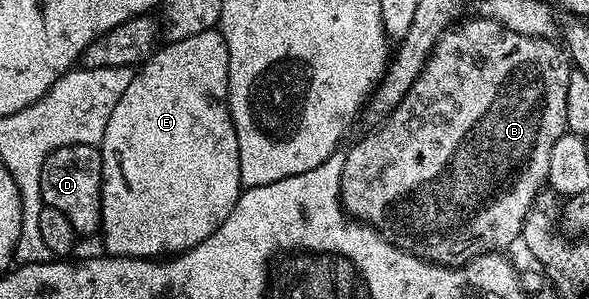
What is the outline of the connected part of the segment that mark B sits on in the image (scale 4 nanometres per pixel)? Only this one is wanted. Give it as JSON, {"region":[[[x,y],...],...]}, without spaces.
{"region":[[[472,17],[467,23],[459,22],[451,26],[434,43],[426,63],[416,81],[404,93],[404,97],[394,106],[389,116],[367,139],[362,139],[354,148],[346,151],[346,160],[341,164],[344,173],[340,177],[340,194],[342,206],[351,219],[359,223],[368,223],[382,234],[389,243],[425,259],[428,263],[438,263],[441,267],[461,267],[477,257],[491,253],[502,253],[510,242],[517,240],[522,233],[526,214],[536,206],[538,194],[547,186],[548,157],[552,155],[552,145],[561,135],[567,134],[566,102],[568,101],[568,77],[572,64],[567,52],[549,39],[533,39],[532,36],[521,36],[512,29],[505,28],[492,19]]]}

